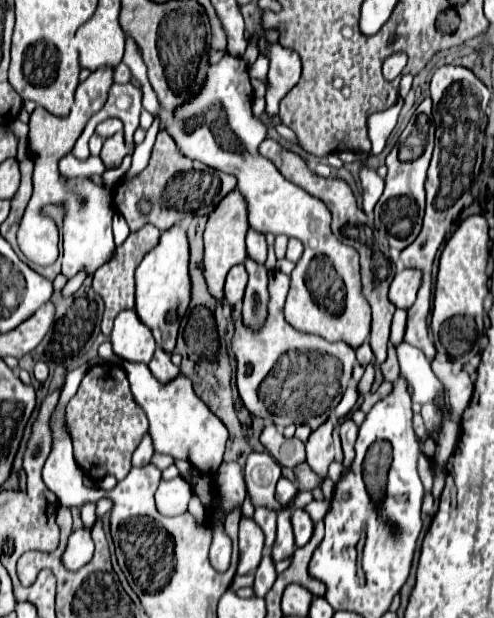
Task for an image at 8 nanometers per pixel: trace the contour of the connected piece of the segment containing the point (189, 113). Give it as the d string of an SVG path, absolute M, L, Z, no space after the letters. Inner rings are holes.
M224 55L216 65L208 67L200 91L174 109L166 131L184 157L236 175L238 191L248 205L248 221L256 231L266 233L270 229L274 235L284 233L302 241L304 253L292 271L290 293L286 297L286 321L302 333L320 335L332 343L344 341L352 349L358 349L370 333L370 307L360 293L358 253L334 237L328 207L284 179L274 163L258 153L258 145L266 139L266 123L254 117L250 107L252 85L248 65L240 57ZM334 287L340 287L340 295L330 297Z

